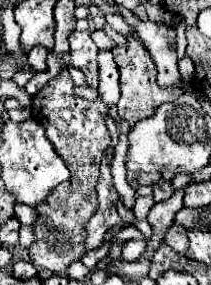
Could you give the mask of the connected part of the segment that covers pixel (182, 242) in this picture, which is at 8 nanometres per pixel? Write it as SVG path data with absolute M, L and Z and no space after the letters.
M173 223L173 225L169 227L169 231L167 231L167 235L165 235L163 241L165 241L171 249L175 249L177 253L185 255L185 251L187 251L187 235L185 235L185 229L183 229L181 225Z

